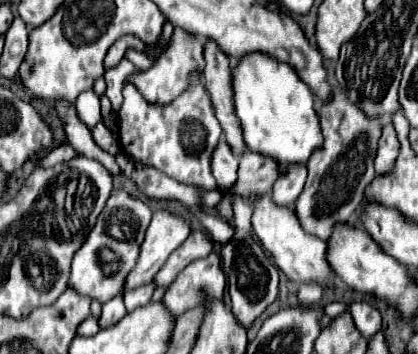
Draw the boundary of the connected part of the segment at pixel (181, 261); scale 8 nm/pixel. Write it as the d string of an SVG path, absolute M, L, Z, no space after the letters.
M193 231L183 241L183 245L179 249L175 249L175 253L167 259L167 263L155 275L155 279L153 279L155 289L167 287L169 281L173 281L181 269L185 269L189 263L193 263L193 261L203 259L205 255L209 255L211 249L213 249L213 245L207 241L207 237L201 231Z

